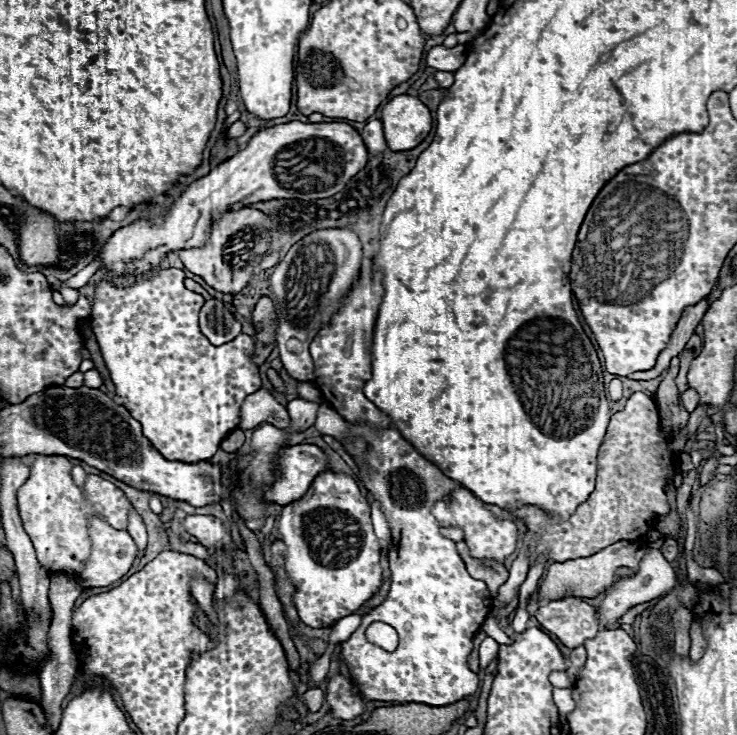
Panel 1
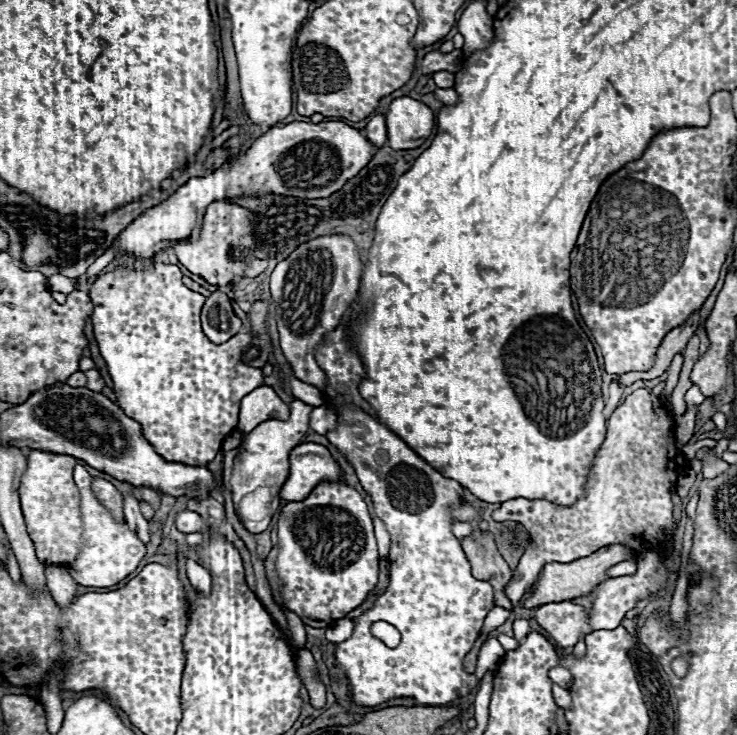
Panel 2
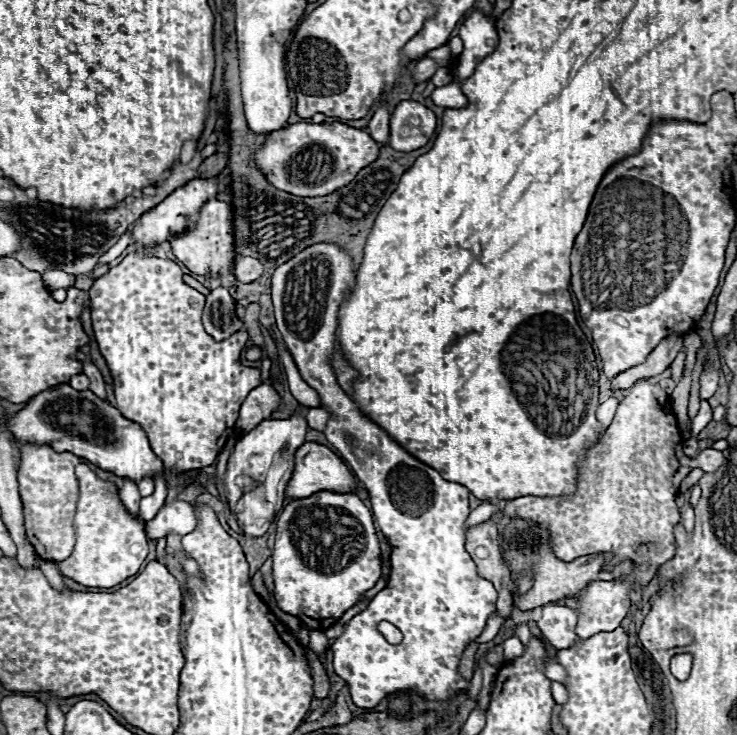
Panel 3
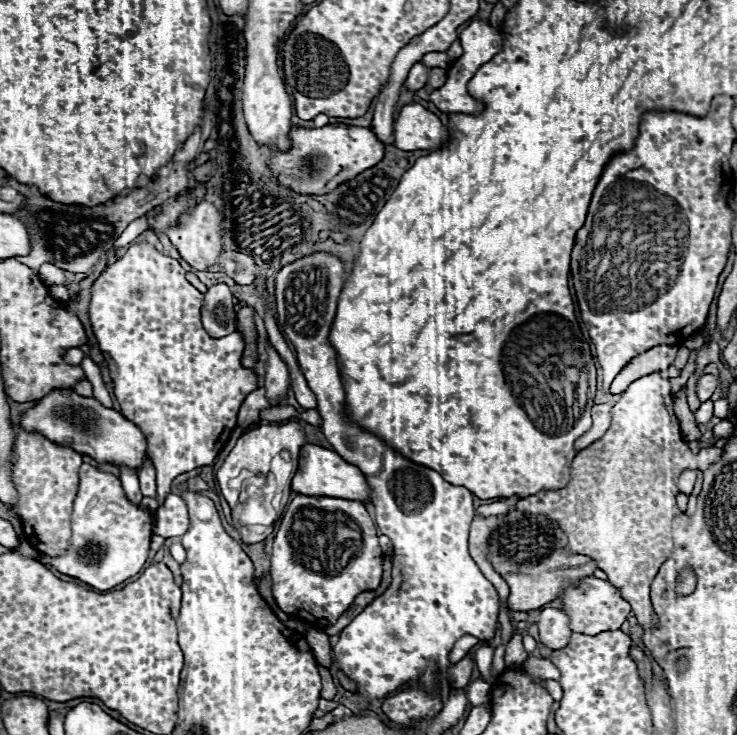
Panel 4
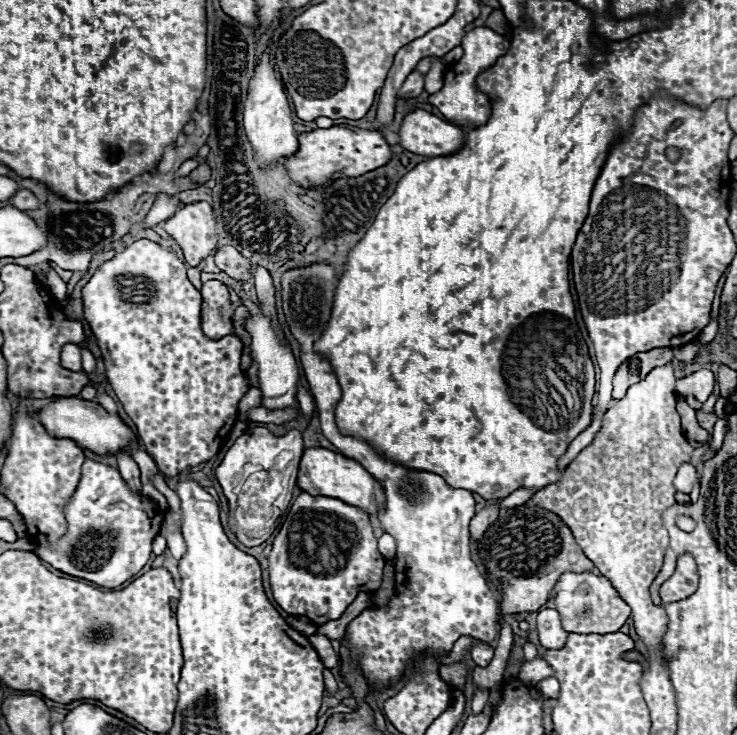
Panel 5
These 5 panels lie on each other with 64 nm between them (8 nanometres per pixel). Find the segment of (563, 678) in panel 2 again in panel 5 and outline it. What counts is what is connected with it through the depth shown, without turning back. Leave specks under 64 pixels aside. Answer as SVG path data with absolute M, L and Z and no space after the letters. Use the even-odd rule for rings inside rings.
M534 658L534 660L528 660L522 664L520 672L518 672L518 680L524 680L524 684L538 684L542 678L550 678L554 676L556 672L548 666L548 662L544 658Z

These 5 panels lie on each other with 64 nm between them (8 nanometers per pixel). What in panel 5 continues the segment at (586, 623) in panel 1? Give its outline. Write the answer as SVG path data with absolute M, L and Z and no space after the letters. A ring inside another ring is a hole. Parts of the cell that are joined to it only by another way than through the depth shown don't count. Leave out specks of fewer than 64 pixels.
M552 608L540 610L536 630L538 630L538 636L540 636L540 644L548 650L556 650L556 648L562 648L566 644L568 632L562 628L560 614Z

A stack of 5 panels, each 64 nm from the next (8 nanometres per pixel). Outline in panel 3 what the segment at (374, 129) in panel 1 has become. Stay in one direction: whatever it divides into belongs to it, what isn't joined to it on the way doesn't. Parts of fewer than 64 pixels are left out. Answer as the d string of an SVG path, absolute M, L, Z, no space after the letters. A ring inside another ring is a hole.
M378 106L378 110L374 112L370 124L366 126L366 132L378 142L378 144L386 144L390 138L390 112L386 110L386 106Z

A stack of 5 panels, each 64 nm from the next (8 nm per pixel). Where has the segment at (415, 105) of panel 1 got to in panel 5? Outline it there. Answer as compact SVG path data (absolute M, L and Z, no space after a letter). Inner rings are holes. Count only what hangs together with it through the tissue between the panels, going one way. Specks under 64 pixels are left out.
M414 108L410 110L400 126L400 146L422 156L446 156L464 144L464 134L458 126L452 126L438 116Z

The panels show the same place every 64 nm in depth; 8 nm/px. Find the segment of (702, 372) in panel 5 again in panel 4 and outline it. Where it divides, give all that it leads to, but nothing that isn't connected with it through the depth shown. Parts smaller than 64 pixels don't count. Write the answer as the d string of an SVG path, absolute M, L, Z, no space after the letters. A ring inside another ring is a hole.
M702 374L700 382L698 382L698 398L700 398L700 400L708 400L708 398L714 394L716 386L718 386L718 378L716 378L716 376L712 374Z

